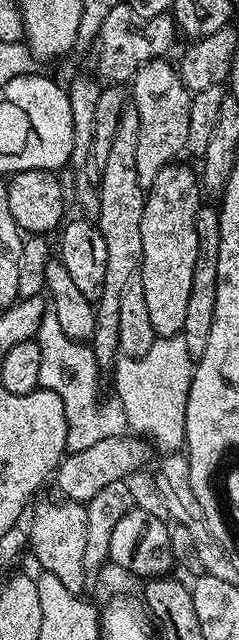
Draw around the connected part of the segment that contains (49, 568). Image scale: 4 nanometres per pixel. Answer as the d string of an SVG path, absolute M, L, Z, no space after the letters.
M67 499L57 500L57 505L40 505L36 509L36 514L32 517L32 529L30 528L30 553L36 556L36 561L41 566L43 572L54 575L69 591L83 594L84 584L89 584L89 574L84 571L82 555L86 555L86 508L79 501L69 501Z

